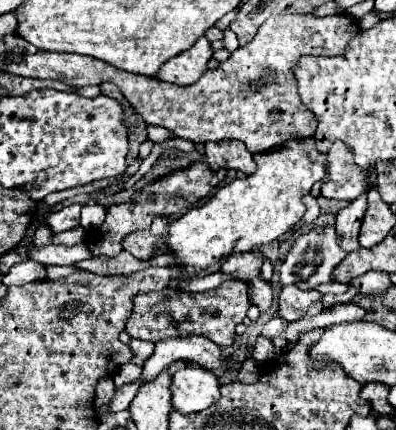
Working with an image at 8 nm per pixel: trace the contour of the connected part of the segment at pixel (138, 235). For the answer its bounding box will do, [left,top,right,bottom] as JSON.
[123,230,159,260]

